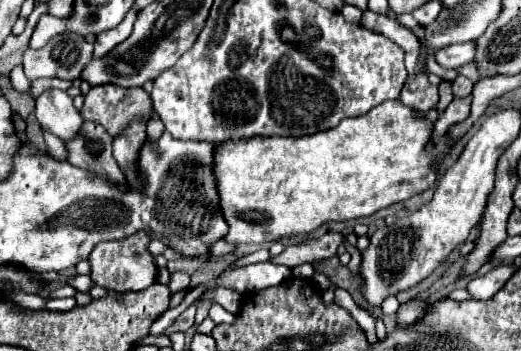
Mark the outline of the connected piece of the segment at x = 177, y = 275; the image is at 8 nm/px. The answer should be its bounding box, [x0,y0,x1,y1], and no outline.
[168,272,190,292]

